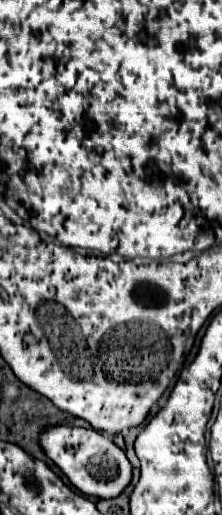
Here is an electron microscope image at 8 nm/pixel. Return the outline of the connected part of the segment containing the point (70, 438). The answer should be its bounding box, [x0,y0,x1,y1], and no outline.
[41,426,131,498]

